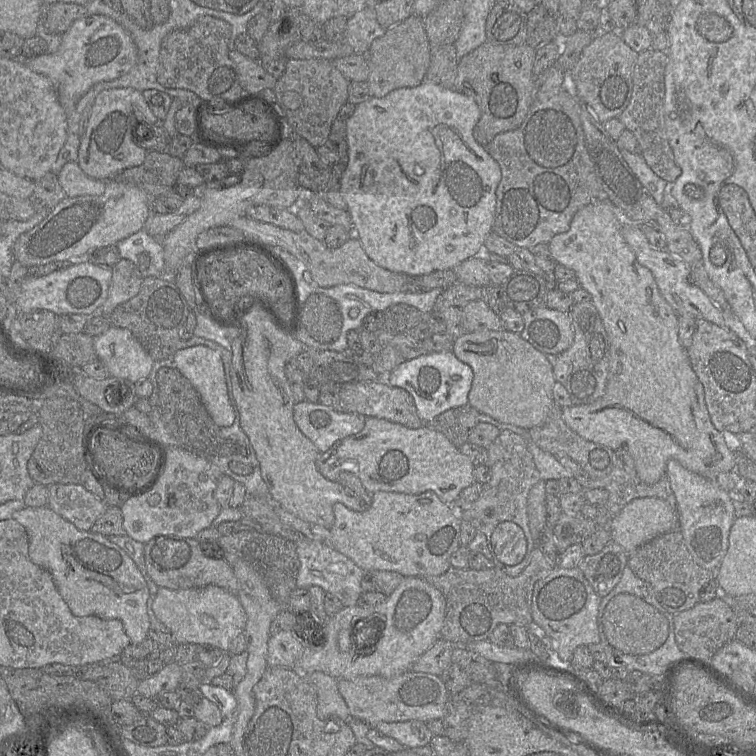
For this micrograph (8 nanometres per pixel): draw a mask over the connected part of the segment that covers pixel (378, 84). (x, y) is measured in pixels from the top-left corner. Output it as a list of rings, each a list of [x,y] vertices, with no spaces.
[[[411,15],[386,29],[382,36],[372,41],[367,59],[369,64],[367,83],[370,88],[370,97],[381,98],[397,88],[420,85],[425,80],[431,59],[423,17]]]

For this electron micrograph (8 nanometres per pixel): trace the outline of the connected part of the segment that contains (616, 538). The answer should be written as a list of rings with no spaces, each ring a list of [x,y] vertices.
[[[641,497],[626,504],[618,514],[612,517],[607,528],[612,541],[630,553],[655,537],[676,530],[678,526],[676,506],[672,506],[666,500],[658,497]]]

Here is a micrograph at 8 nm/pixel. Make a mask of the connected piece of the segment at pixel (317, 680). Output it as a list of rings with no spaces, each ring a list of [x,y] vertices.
[[[320,671],[310,673],[306,677],[317,693],[319,718],[339,718],[344,721],[351,718],[346,702],[338,691],[337,679]]]

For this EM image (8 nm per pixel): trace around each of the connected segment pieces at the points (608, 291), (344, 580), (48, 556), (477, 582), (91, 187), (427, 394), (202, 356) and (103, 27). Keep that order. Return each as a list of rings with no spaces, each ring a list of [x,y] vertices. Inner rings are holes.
[[[599,198],[581,208],[573,217],[567,232],[555,235],[550,242],[549,250],[558,264],[561,264],[575,272],[576,280],[580,287],[591,295],[591,302],[596,307],[605,331],[609,339],[609,373],[604,395],[597,401],[587,404],[562,408],[562,418],[567,426],[590,442],[606,446],[610,449],[624,449],[632,457],[638,477],[646,484],[655,484],[666,474],[666,463],[673,459],[678,461],[685,469],[704,477],[711,477],[720,472],[734,471],[736,468],[736,447],[730,441],[726,441],[721,432],[713,426],[704,400],[703,386],[694,373],[686,349],[681,345],[678,338],[678,315],[665,301],[659,292],[657,284],[650,270],[639,264],[634,252],[630,249],[622,236],[622,224],[612,212],[613,206],[609,200]]]
[[[302,537],[295,544],[300,562],[296,578],[297,588],[308,590],[311,586],[319,586],[325,593],[335,595],[344,607],[357,605],[357,601],[363,593],[361,579],[364,571],[360,567],[324,542],[313,541]]]
[[[48,506],[25,507],[13,513],[12,519],[18,521],[26,530],[29,539],[30,560],[48,571],[55,586],[76,617],[97,616],[102,619],[118,619],[122,622],[131,643],[141,644],[151,627],[147,612],[149,589],[135,562],[107,536],[92,530],[78,529],[68,520],[55,513]]]
[[[535,546],[529,564],[522,573],[511,577],[498,567],[475,570],[450,567],[439,576],[420,577],[437,588],[445,597],[446,612],[441,629],[441,639],[455,644],[472,644],[489,640],[499,624],[527,627],[532,622],[532,597],[538,580],[557,567],[557,563],[547,560],[540,548]]]
[[[77,161],[65,164],[57,177],[68,197],[96,196],[105,191],[105,181],[87,176]]]
[[[452,351],[428,352],[403,361],[385,377],[385,380],[391,386],[405,389],[413,397],[419,417],[423,422],[427,422],[450,408],[468,404],[473,371]]]
[[[204,345],[177,350],[173,355],[175,368],[187,378],[198,392],[209,415],[218,427],[229,427],[235,420],[225,379],[224,364],[218,352]]]
[[[86,15],[76,19],[63,33],[58,50],[54,53],[23,59],[32,71],[47,77],[54,85],[66,116],[73,113],[78,101],[97,83],[114,80],[128,72],[137,62],[137,47],[128,32],[113,19],[104,15]]]

